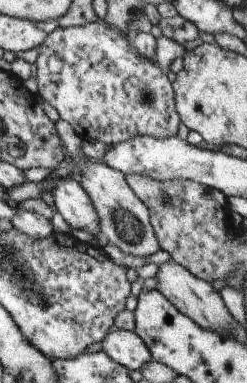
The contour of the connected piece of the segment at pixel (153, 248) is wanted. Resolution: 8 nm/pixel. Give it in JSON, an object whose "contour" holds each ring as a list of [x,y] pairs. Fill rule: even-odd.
{"contour":[[[59,119],[53,124],[53,130],[61,140],[66,155],[66,165],[77,166],[81,170],[81,186],[89,196],[100,224],[100,232],[105,243],[112,243],[125,254],[133,256],[149,256],[160,249],[158,240],[150,225],[148,210],[146,206],[133,194],[127,184],[125,175],[105,163],[92,162],[91,158],[86,162],[81,153],[80,142],[82,140],[75,134],[73,127],[64,120]],[[79,154],[82,158],[79,158]]]}

